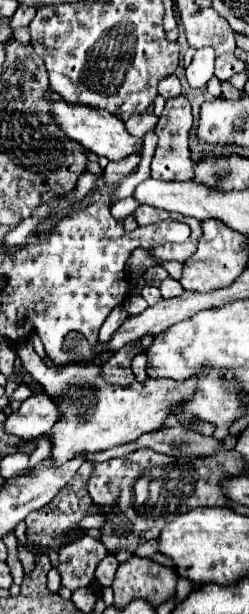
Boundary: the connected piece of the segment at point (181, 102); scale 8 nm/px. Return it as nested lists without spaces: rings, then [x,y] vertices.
[[[185,96],[171,98],[165,104],[163,116],[157,122],[157,136],[159,136],[159,146],[151,162],[151,178],[155,180],[173,180],[173,182],[185,182],[193,178],[193,162],[189,154],[189,130],[191,130],[191,106]]]

